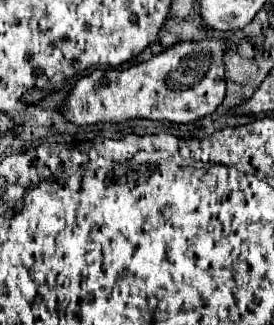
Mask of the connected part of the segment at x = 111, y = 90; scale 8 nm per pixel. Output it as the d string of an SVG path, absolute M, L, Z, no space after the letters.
M224 40L178 42L150 60L132 64L128 68L92 70L76 80L60 106L60 114L78 126L98 122L124 122L132 118L170 120L186 124L212 114L224 100Z

